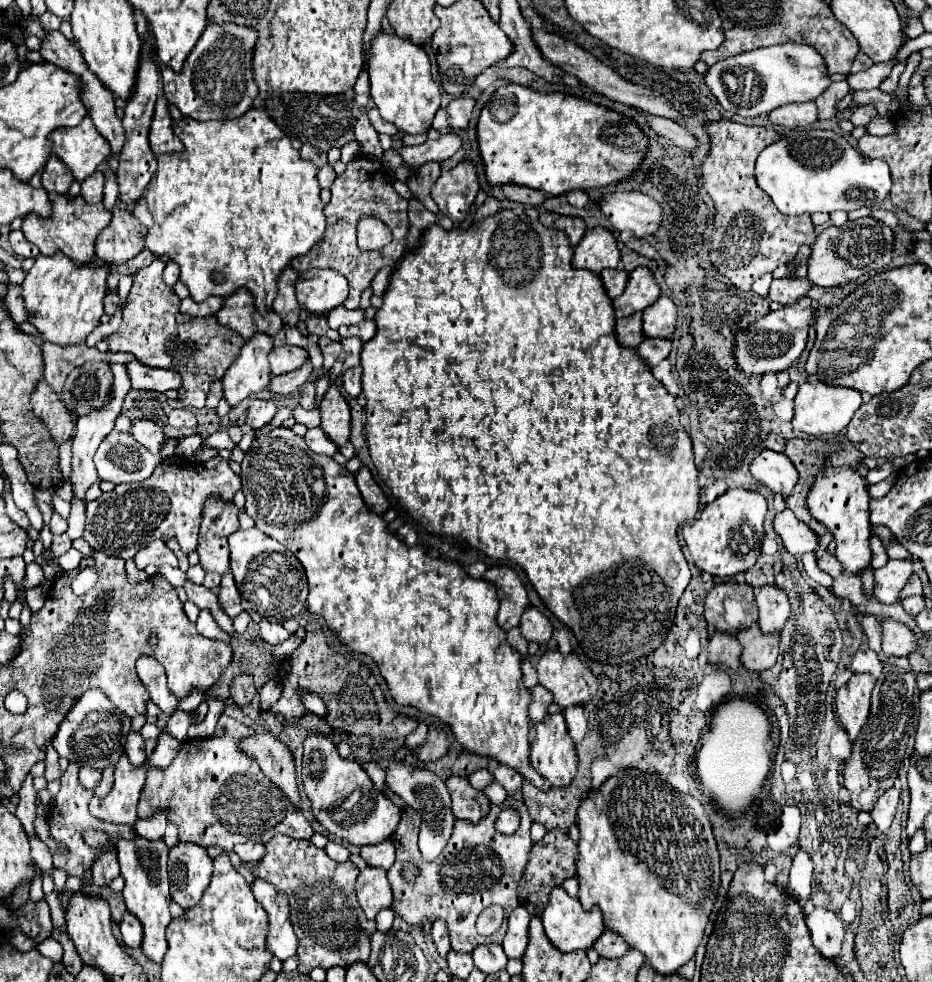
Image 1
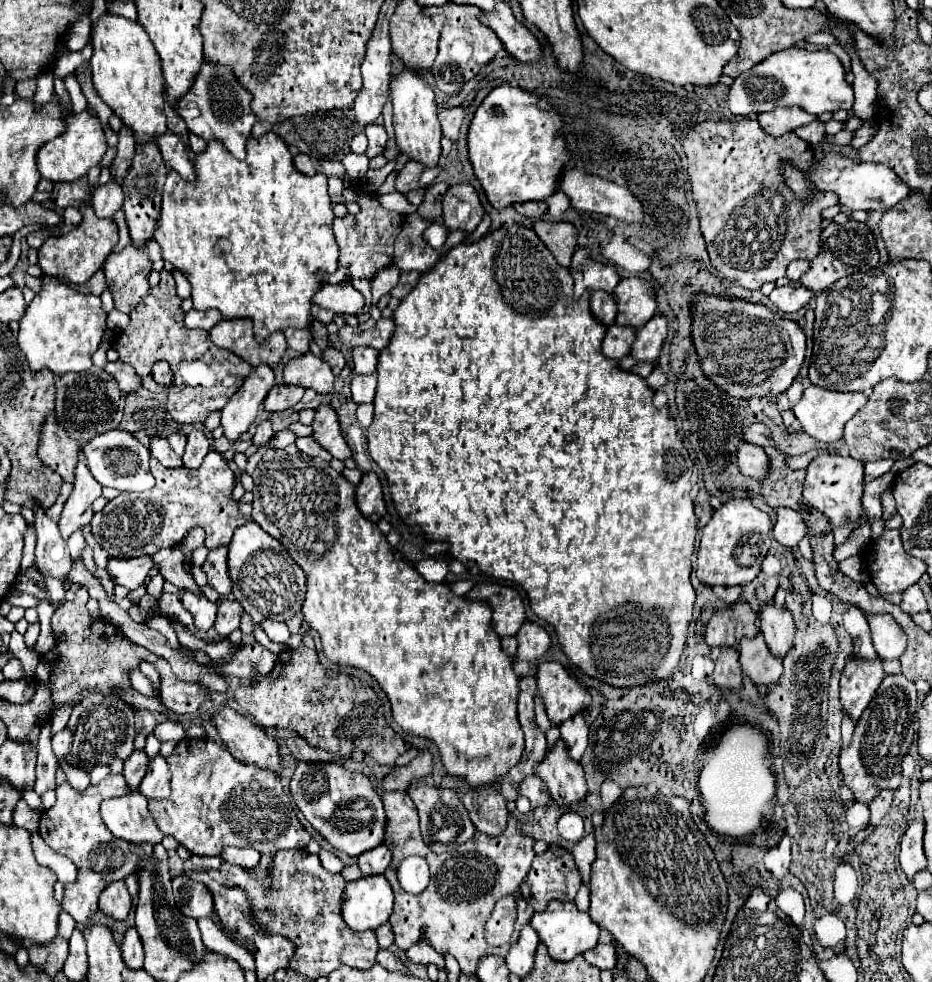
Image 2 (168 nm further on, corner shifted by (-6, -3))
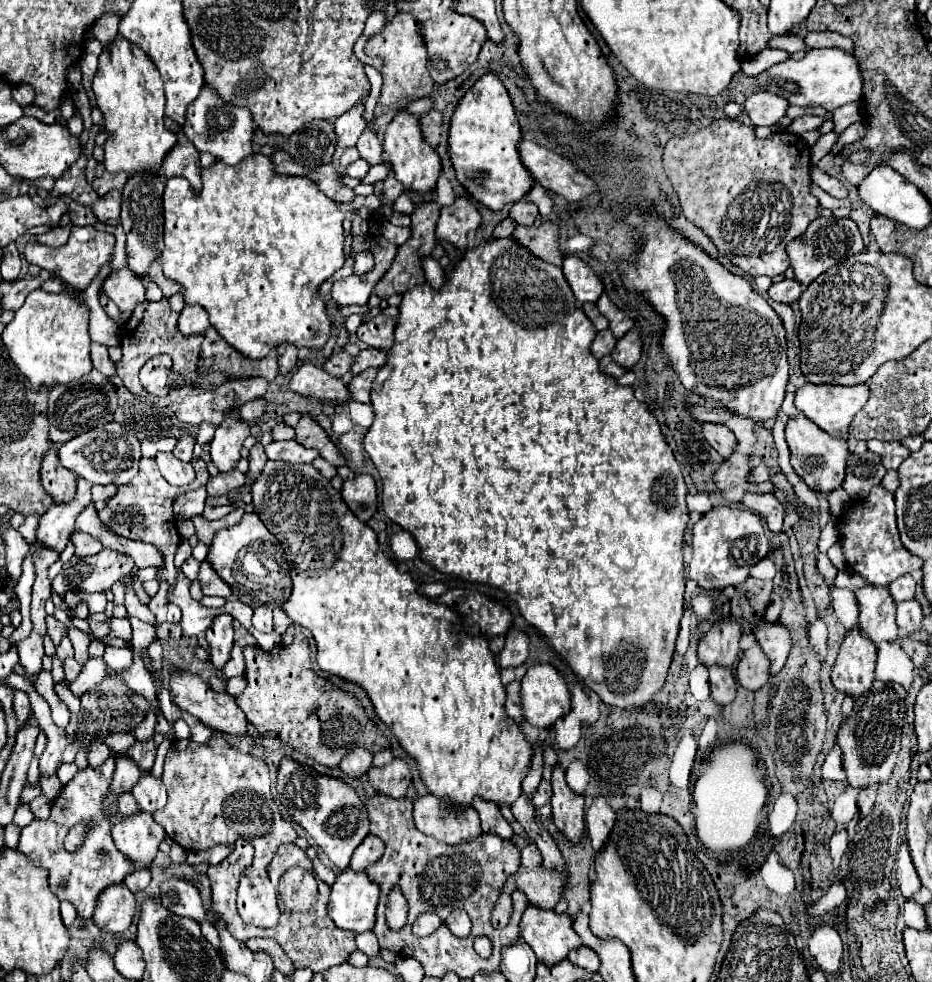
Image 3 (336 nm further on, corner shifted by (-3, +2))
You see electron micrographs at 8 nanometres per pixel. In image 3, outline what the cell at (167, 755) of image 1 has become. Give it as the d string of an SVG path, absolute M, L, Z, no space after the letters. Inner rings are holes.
M151 770L141 774L139 782L133 786L131 792L133 792L139 808L149 814L153 814L155 810L161 810L167 802L167 788L161 778L155 778L151 774Z

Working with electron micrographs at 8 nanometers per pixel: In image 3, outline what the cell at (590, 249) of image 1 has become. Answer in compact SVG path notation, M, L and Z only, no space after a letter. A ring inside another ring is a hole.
M565 256L563 272L577 298L579 308L583 302L597 302L599 296L603 294L603 282L599 274L589 264L585 264L579 256Z

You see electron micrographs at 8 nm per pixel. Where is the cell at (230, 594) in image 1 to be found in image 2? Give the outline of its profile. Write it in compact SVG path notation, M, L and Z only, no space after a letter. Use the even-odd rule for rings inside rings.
M224 599L218 605L218 617L214 623L214 629L220 637L228 637L234 629L240 627L240 613L242 613L242 605L238 601L228 601Z

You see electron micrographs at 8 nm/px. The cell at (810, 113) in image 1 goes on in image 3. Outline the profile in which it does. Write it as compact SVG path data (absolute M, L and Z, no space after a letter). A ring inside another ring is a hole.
M753 92L745 100L745 112L751 118L753 126L775 126L781 118L785 118L789 102L781 96L771 96L769 92Z

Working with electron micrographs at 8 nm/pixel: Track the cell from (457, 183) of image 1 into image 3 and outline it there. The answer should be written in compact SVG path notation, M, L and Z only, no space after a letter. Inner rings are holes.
M459 196L451 206L441 208L441 218L437 222L437 238L453 244L459 250L465 250L467 234L477 230L481 224L481 214L473 202L465 196Z

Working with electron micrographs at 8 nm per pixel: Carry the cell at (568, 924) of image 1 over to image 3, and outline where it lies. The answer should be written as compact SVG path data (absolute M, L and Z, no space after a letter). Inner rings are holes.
M533 904L527 906L521 918L521 938L541 962L551 966L565 960L571 950L583 944L573 930L569 914L557 914L555 910L543 910Z

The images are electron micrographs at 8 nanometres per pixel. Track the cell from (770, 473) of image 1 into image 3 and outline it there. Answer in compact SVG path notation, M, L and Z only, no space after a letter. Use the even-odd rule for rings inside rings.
M703 424L703 434L707 438L707 442L723 456L723 458L729 458L735 448L737 448L737 440L735 440L735 434L727 428L727 426L721 426L721 424Z

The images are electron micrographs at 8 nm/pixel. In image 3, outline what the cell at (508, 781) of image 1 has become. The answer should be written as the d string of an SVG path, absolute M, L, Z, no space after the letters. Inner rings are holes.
M541 780L541 782L539 782L539 786L535 788L531 800L533 800L533 804L535 804L537 810L551 800L551 784L549 784L549 780Z

